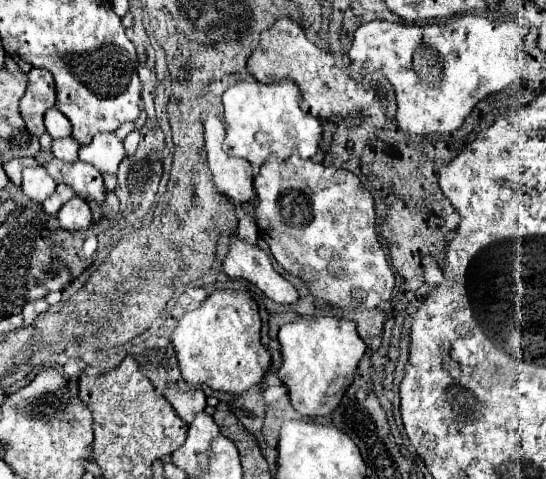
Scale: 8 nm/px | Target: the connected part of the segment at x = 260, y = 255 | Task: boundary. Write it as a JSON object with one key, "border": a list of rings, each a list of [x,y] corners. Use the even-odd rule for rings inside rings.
{"border":[[[236,234],[230,240],[222,270],[232,278],[244,278],[252,282],[274,302],[294,304],[298,300],[296,288],[274,270],[268,254],[256,244],[240,240]]]}

